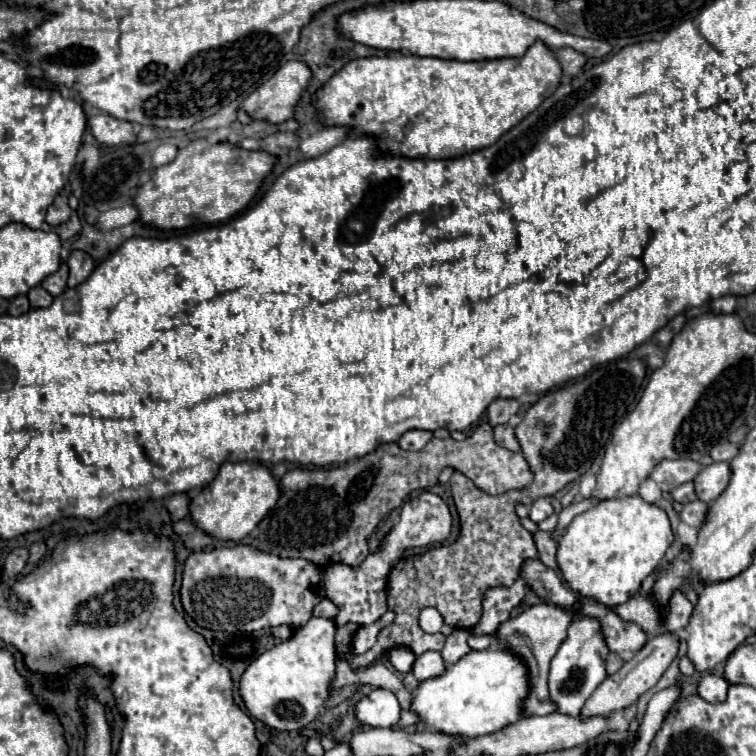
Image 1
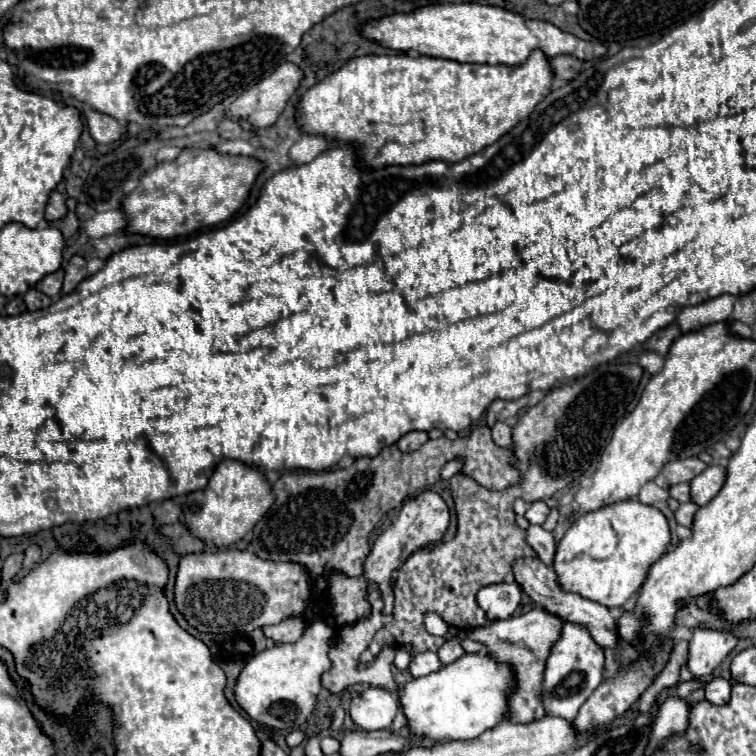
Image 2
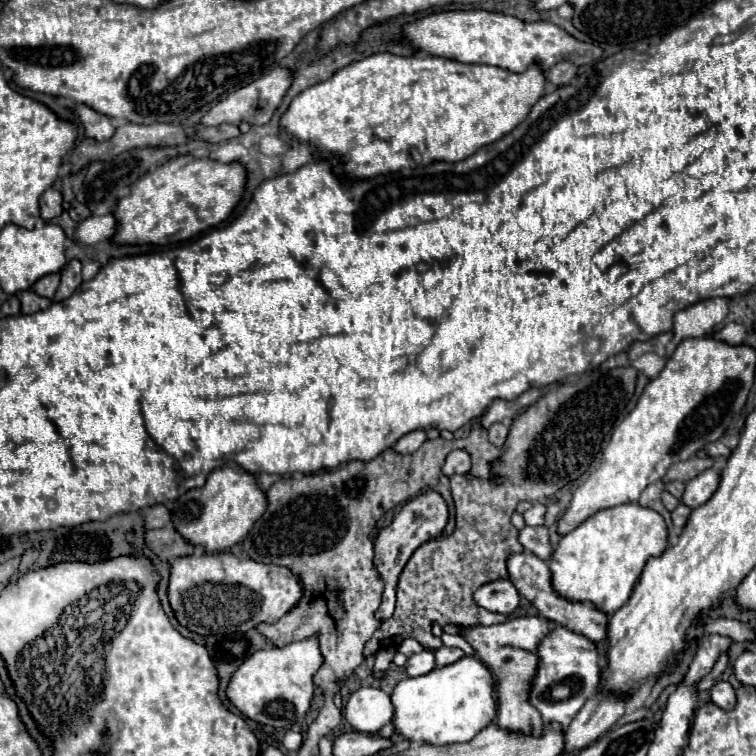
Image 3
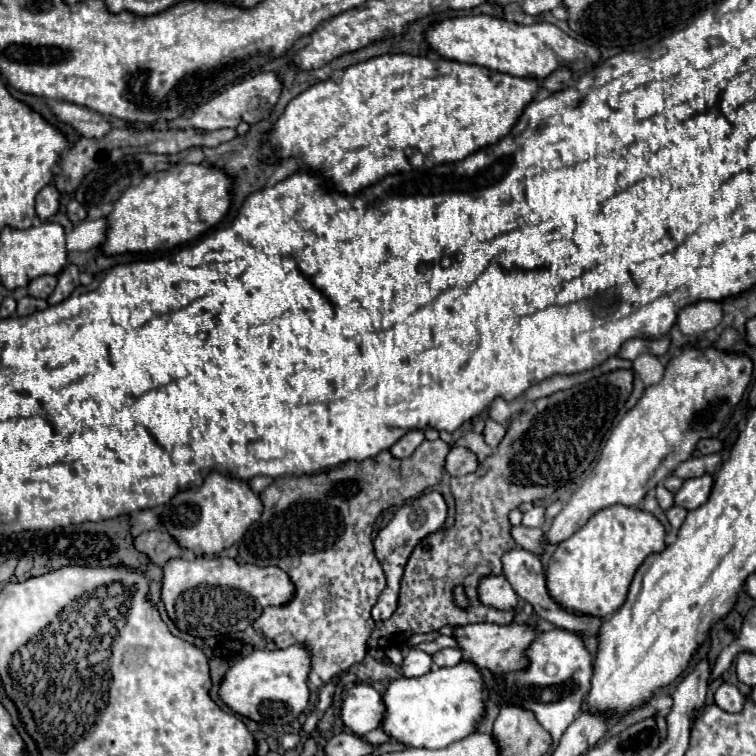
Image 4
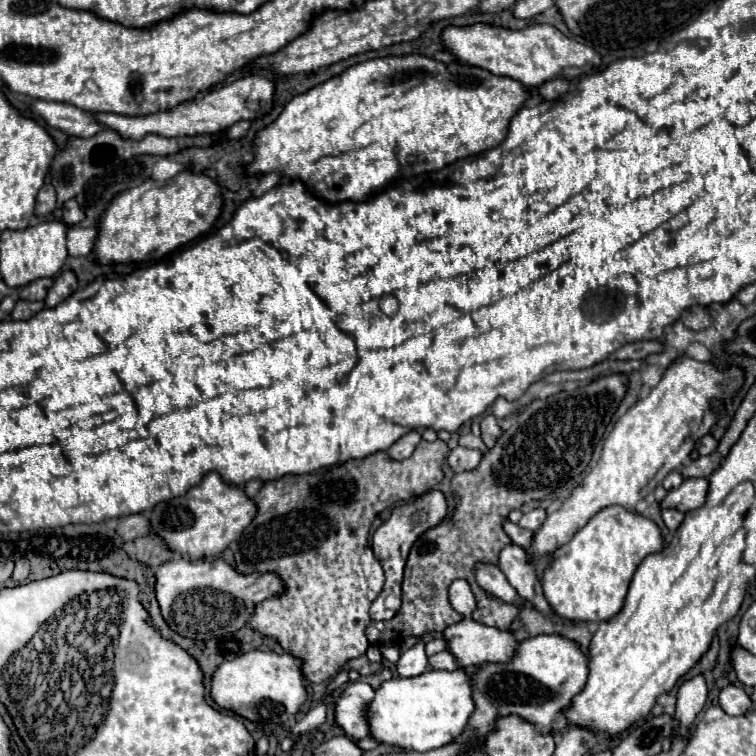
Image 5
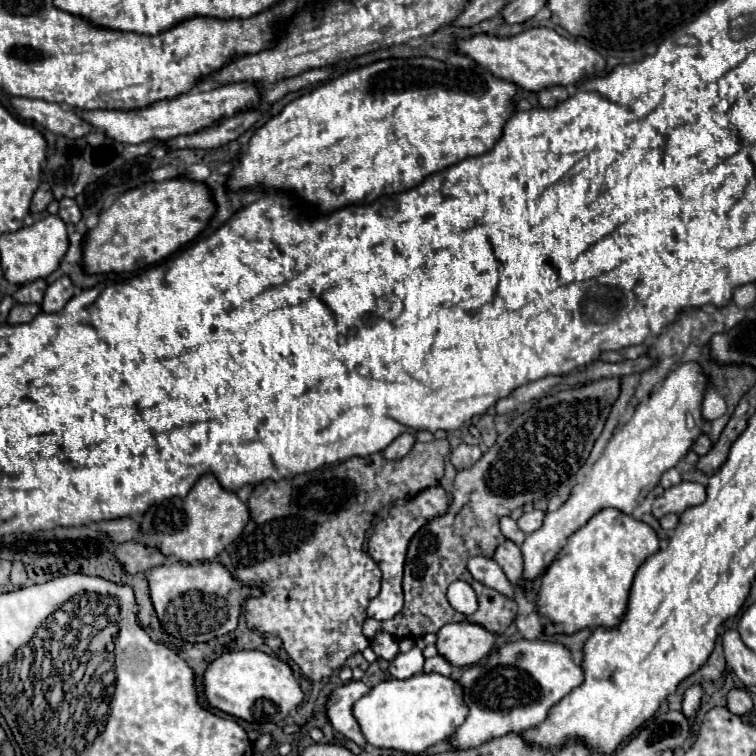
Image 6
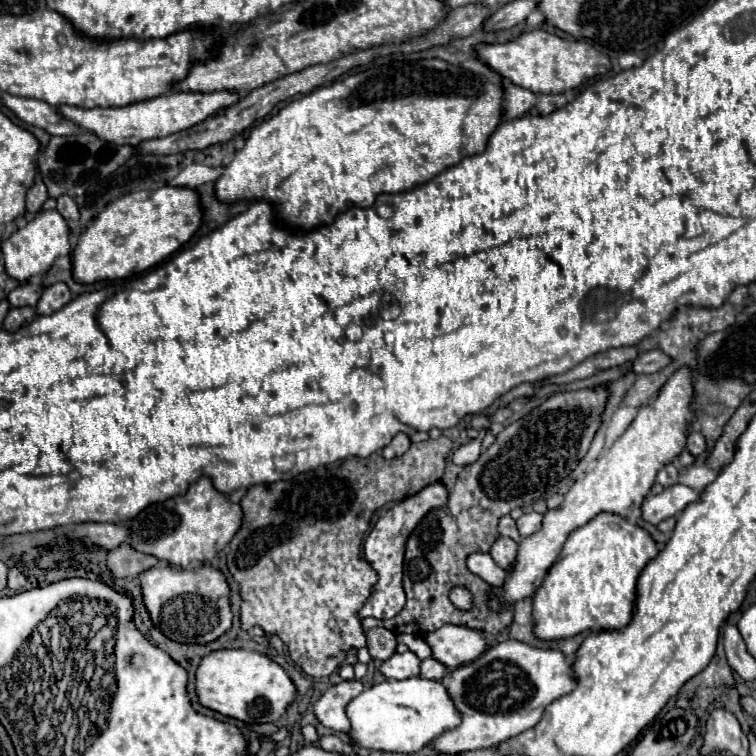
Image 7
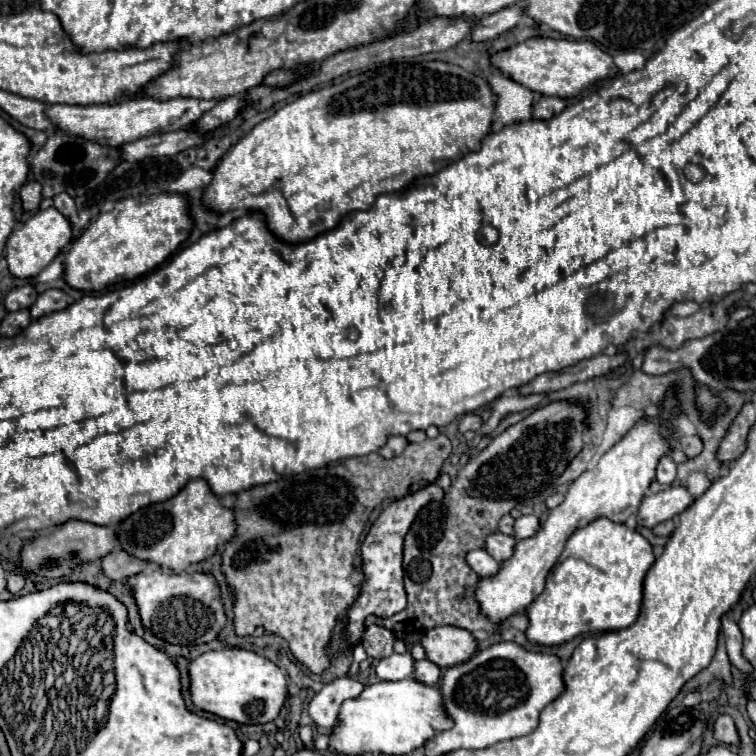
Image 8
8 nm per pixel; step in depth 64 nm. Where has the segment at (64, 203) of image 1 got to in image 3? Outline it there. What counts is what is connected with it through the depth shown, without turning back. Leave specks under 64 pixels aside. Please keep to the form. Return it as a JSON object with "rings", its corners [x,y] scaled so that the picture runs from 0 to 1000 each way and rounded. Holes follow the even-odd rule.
{"rings":[[[63,249],[53,259],[53,286],[56,291],[69,291],[82,283],[82,257],[74,249]]]}

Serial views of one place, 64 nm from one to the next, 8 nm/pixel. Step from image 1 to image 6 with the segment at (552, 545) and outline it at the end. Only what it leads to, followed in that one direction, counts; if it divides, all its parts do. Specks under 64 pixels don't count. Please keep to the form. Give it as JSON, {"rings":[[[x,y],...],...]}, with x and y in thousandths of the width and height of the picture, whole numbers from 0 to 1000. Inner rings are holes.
{"rings":[[[667,683],[667,685],[661,688],[661,701],[664,701],[664,706],[667,706],[672,714],[683,717],[685,722],[688,722],[688,720],[693,717],[693,712],[696,712],[696,706],[693,706],[693,704],[688,704],[685,693],[683,693],[675,683]]]}

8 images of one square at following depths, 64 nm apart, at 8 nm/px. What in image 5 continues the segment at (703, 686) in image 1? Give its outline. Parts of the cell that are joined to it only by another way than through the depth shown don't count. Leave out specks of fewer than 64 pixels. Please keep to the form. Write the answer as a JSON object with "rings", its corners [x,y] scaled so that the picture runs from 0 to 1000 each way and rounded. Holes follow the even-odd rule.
{"rings":[[[960,907],[952,915],[952,934],[966,947],[981,947],[981,944],[987,944],[992,939],[995,926],[992,926],[992,921],[981,910],[976,910],[976,907]]]}

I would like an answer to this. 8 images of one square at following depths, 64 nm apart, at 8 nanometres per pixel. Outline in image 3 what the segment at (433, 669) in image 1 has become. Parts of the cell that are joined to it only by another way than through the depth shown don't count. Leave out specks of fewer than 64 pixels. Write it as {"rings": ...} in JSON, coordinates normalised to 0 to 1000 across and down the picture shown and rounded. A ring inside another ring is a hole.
{"rings":[[[558,860],[556,865],[540,868],[540,876],[537,876],[534,886],[537,886],[540,894],[561,894],[561,892],[566,892],[574,881],[577,881],[577,876],[574,876],[574,862]]]}

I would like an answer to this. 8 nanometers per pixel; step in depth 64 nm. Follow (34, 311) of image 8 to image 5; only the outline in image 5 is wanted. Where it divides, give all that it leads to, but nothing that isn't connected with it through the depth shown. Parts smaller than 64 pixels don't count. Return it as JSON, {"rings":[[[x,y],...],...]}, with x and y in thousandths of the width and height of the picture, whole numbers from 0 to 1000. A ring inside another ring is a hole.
{"rings":[[[85,357],[77,362],[77,368],[71,370],[69,381],[63,384],[63,392],[58,397],[58,402],[63,407],[74,407],[82,397],[87,397],[95,386],[101,386],[103,381],[103,373],[101,373],[101,365],[95,357]]]}

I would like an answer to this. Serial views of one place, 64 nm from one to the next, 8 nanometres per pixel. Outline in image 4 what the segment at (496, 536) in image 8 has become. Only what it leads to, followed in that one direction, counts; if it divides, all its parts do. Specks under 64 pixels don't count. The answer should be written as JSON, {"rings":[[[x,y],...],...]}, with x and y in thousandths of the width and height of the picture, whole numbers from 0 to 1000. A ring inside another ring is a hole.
{"rings":[[[677,725],[672,728],[667,735],[664,735],[664,749],[667,749],[667,762],[669,767],[677,772],[677,778],[683,780],[683,786],[701,796],[706,810],[712,815],[717,815],[720,820],[735,825],[738,831],[746,831],[746,833],[757,833],[757,836],[770,836],[770,839],[791,839],[794,833],[794,825],[796,820],[794,817],[786,817],[786,815],[765,815],[765,812],[754,812],[749,810],[746,804],[741,804],[728,788],[725,788],[725,780],[722,780],[722,767],[720,767],[720,751],[714,746],[714,741],[698,730],[698,728],[690,728],[690,725]]]}

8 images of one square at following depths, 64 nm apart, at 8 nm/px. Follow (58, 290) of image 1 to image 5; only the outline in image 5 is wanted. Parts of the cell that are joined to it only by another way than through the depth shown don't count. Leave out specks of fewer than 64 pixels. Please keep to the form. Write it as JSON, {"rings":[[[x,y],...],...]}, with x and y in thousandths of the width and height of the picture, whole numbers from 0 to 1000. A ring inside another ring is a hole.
{"rings":[[[53,368],[53,370],[45,370],[42,376],[37,376],[37,378],[32,378],[29,384],[26,384],[26,394],[29,397],[58,397],[61,394],[61,386],[63,386],[63,381],[69,378],[69,368]]]}

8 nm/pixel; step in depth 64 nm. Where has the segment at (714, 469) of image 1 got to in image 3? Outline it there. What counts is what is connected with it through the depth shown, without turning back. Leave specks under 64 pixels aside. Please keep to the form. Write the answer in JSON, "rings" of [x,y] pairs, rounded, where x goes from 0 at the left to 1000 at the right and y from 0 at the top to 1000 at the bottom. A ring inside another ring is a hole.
{"rings":[[[939,619],[937,624],[929,624],[926,630],[907,638],[907,646],[905,646],[899,664],[907,667],[910,672],[929,669],[947,651],[950,638],[952,638],[952,627],[947,622]]]}

